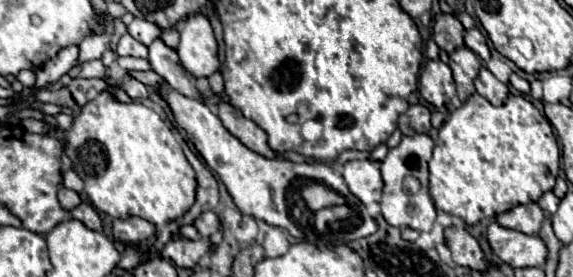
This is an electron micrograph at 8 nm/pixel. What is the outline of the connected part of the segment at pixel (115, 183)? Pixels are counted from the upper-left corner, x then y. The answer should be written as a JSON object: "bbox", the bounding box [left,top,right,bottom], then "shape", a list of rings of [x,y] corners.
{"bbox":[52,92,196,226],"shape":[[[102,92],[96,100],[88,102],[78,118],[74,118],[72,130],[52,130],[56,138],[62,134],[68,136],[68,156],[74,162],[74,170],[84,180],[84,190],[92,206],[98,212],[104,212],[118,218],[140,216],[156,226],[164,226],[170,220],[182,218],[196,198],[196,174],[186,160],[180,144],[176,142],[170,126],[148,106],[144,104],[122,104],[116,102],[110,94]]]}

